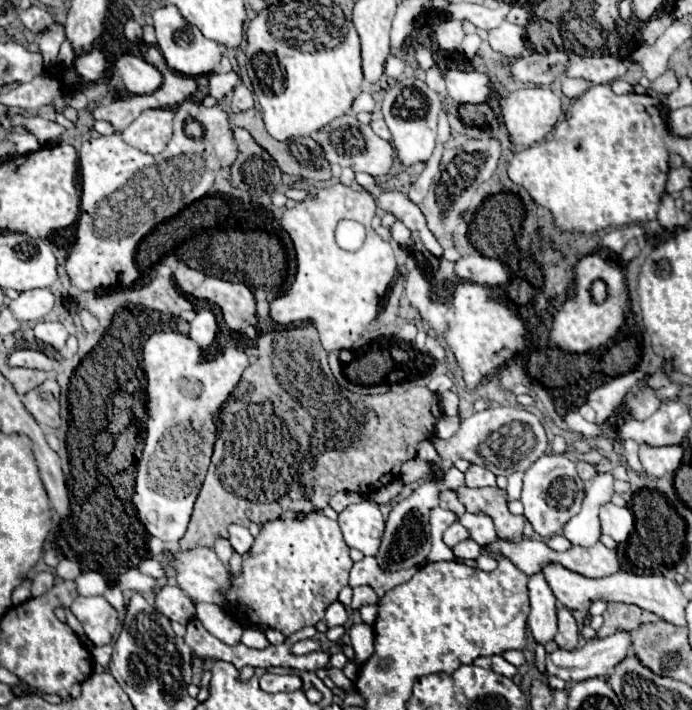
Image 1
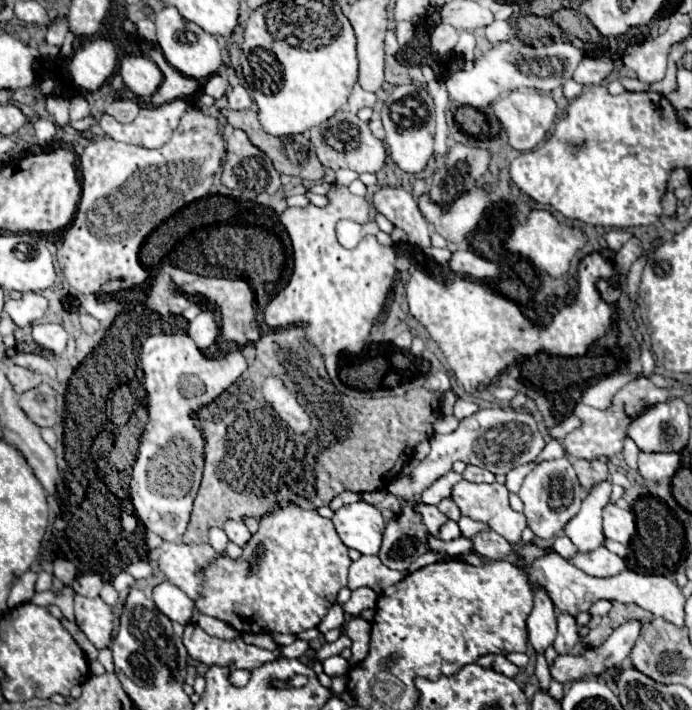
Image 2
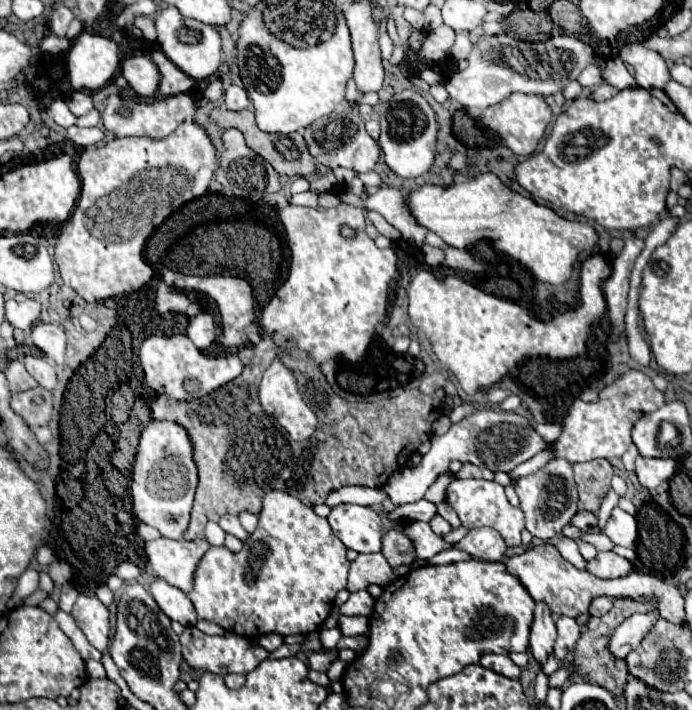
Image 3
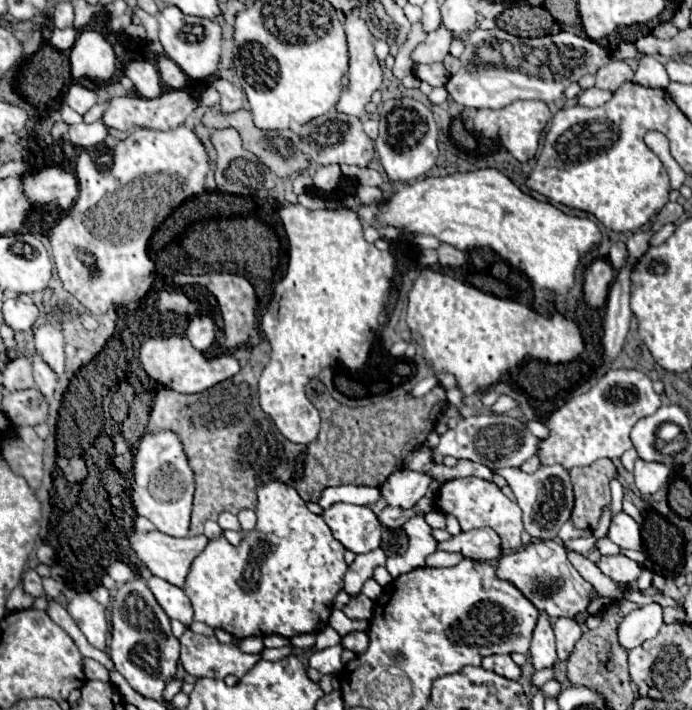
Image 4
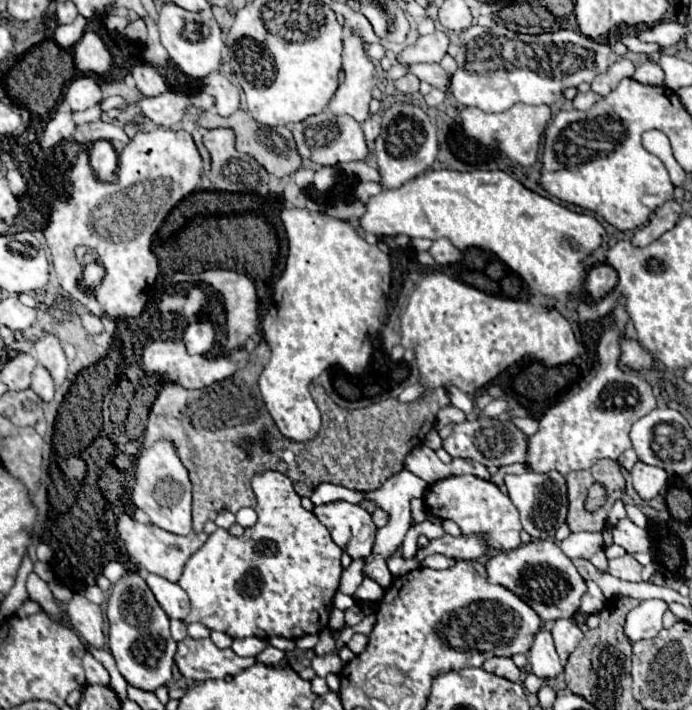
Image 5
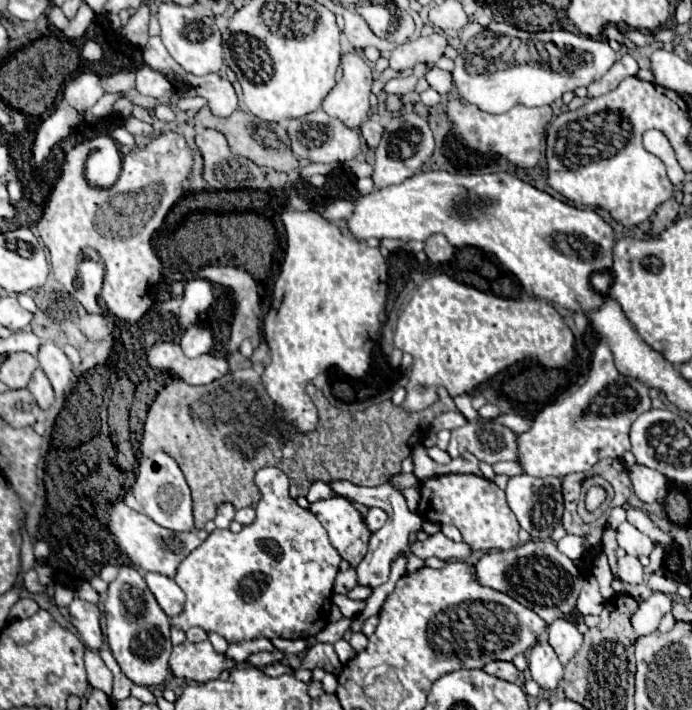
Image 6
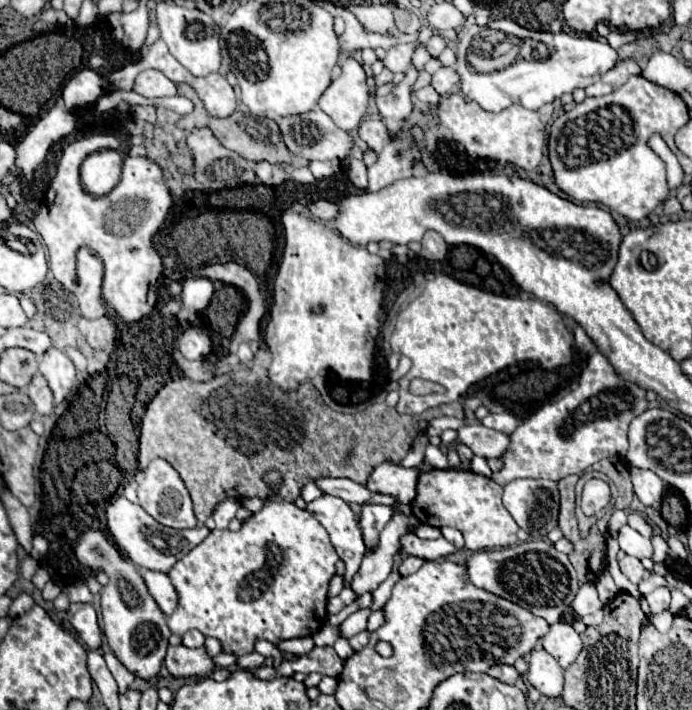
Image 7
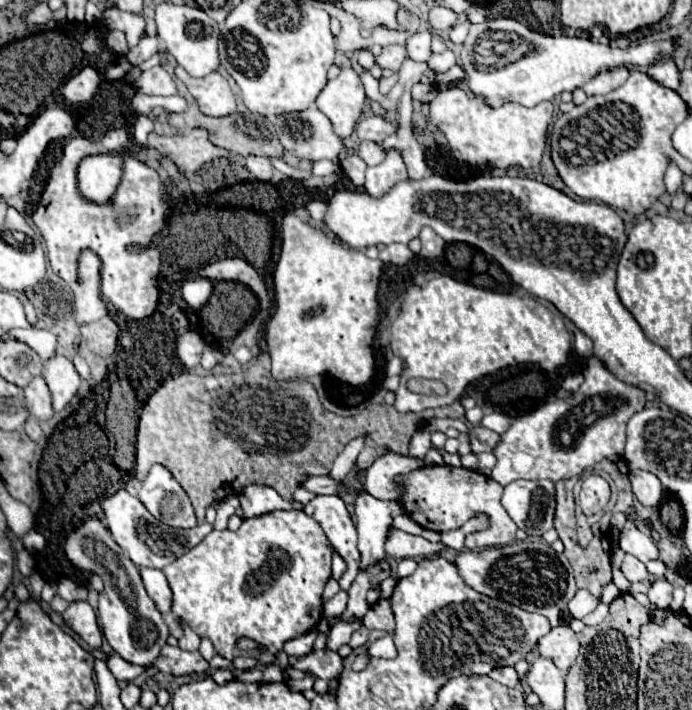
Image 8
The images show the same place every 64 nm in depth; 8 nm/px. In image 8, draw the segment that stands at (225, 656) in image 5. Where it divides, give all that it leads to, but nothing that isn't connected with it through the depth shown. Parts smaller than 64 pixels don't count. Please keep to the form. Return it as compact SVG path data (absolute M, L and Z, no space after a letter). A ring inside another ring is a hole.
M164 646L156 668L164 674L184 676L184 674L204 674L208 670L208 662L200 652L186 652L178 646Z

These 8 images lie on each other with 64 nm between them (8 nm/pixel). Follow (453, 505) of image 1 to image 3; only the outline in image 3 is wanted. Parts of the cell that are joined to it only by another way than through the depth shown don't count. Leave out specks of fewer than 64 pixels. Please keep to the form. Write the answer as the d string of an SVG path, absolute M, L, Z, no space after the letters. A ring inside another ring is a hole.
M440 502L440 504L438 504L438 514L440 514L442 518L446 518L454 528L460 526L460 518L458 518L458 514L454 512L454 508L452 508L448 502Z

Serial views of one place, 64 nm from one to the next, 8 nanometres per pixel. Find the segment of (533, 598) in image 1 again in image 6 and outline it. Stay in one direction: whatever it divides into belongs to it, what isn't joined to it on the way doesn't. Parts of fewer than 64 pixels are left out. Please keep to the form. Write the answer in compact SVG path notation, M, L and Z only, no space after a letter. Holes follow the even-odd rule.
M546 640L538 642L528 652L528 666L530 666L530 676L546 690L554 690L564 674L564 666L560 664L556 652Z

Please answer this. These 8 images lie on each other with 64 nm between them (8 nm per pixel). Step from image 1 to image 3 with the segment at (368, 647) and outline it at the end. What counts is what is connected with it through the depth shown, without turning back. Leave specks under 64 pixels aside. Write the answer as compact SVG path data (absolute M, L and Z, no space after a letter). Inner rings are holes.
M340 616L338 628L344 636L368 636L370 628L368 628L368 618L356 616L356 618L348 618L348 616Z

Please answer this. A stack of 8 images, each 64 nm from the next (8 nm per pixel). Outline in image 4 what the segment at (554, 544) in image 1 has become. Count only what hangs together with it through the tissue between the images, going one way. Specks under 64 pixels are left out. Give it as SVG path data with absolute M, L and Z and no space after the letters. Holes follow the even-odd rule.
M566 550L568 560L572 562L572 566L582 574L582 578L586 578L600 596L610 596L610 598L620 598L622 592L616 592L616 582L608 580L608 576L604 576L594 562L590 562L586 556L574 552L574 550Z

